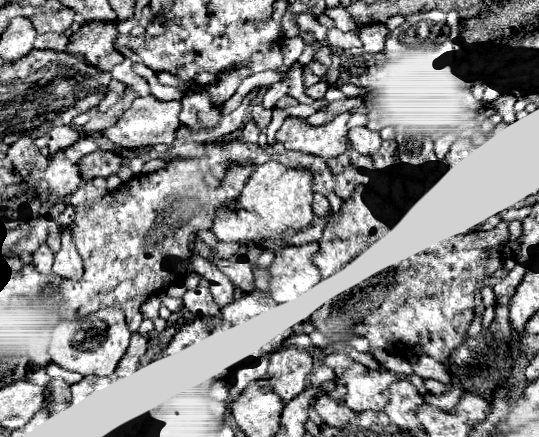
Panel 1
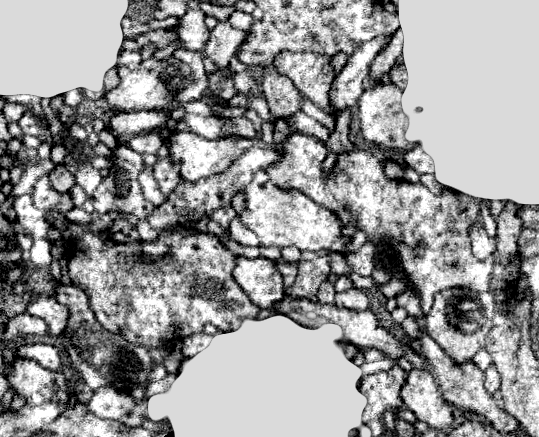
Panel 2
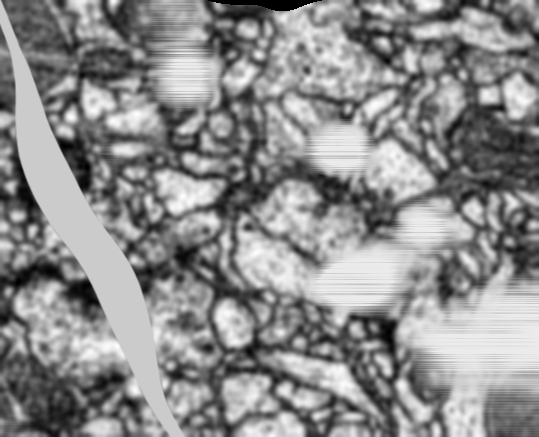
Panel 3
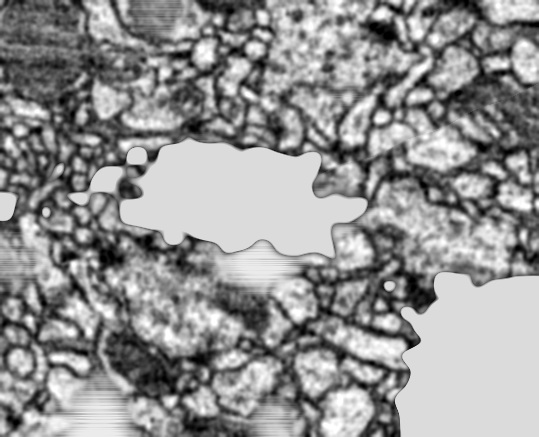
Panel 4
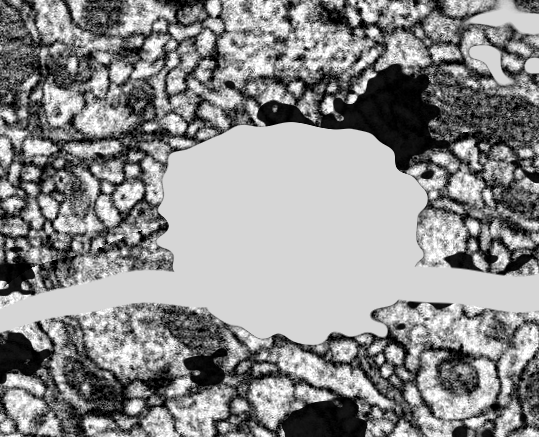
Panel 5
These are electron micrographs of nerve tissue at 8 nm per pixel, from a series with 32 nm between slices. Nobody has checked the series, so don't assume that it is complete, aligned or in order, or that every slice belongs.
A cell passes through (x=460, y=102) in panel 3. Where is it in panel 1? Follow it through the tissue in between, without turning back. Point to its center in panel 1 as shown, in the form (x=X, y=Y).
(x=93, y=40)

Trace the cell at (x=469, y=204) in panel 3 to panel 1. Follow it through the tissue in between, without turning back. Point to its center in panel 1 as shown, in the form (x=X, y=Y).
(x=61, y=137)

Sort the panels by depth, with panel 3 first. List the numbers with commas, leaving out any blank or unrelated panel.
3, 2, 4, 5, 1

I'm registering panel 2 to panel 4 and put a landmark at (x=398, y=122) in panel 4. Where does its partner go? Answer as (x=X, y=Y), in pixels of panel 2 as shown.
(x=388, y=85)

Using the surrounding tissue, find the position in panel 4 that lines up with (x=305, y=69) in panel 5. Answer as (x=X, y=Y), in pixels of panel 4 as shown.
(x=354, y=83)

